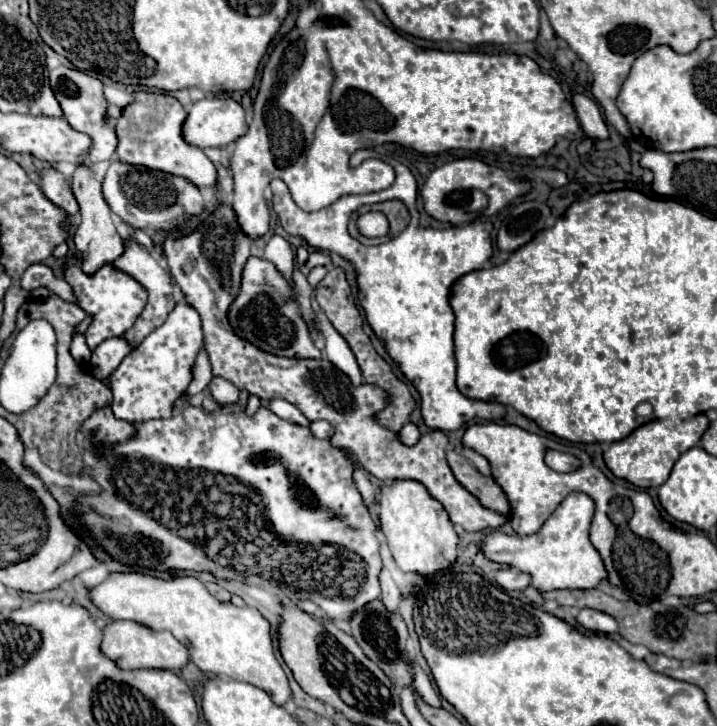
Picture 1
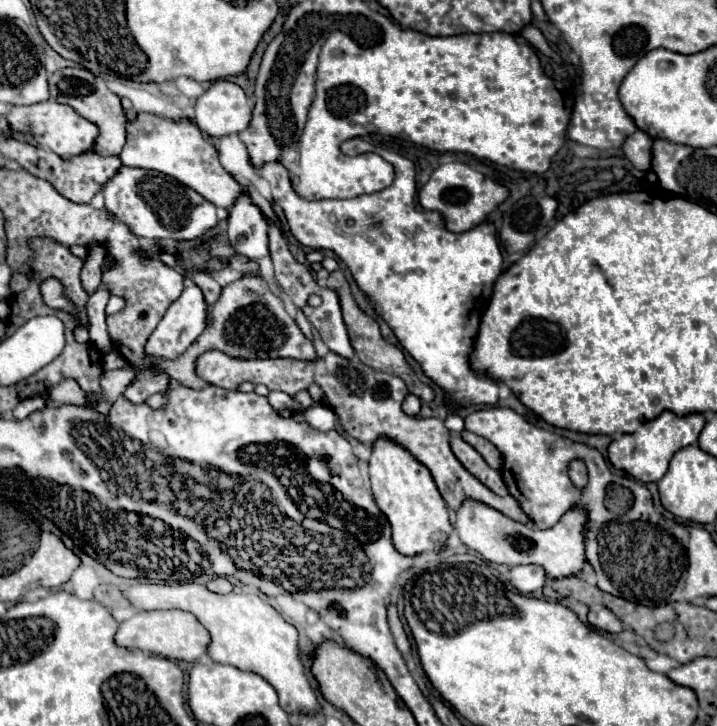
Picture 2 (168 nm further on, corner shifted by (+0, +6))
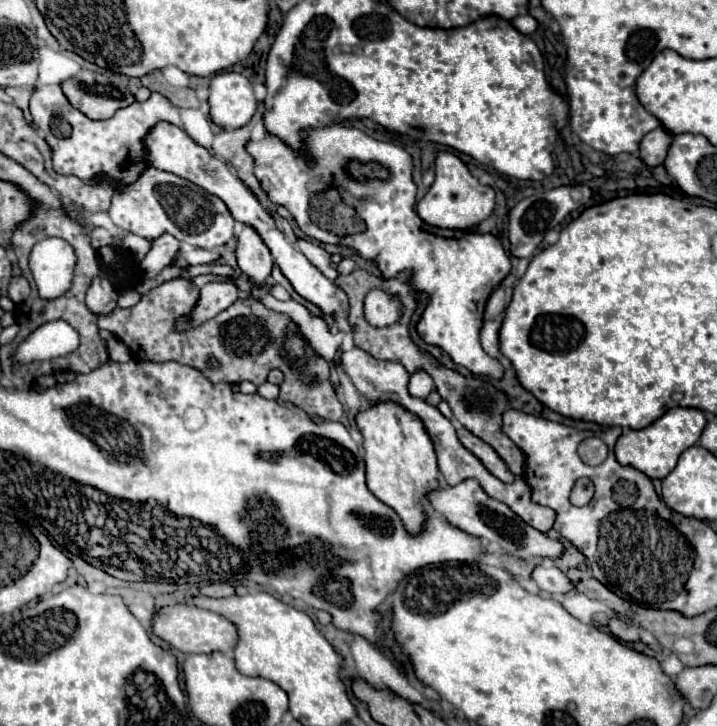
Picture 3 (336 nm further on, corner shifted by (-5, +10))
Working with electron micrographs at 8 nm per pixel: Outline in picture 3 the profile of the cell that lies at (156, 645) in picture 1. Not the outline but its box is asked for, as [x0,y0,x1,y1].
[151,604,235,654]

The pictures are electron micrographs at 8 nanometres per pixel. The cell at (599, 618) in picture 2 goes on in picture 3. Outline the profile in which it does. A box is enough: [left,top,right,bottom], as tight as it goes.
[607,618,639,642]

